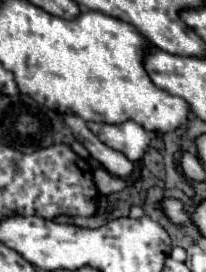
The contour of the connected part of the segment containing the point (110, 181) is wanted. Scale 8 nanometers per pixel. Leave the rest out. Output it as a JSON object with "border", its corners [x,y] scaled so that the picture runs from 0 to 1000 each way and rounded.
{"border":[[[471,618],[471,625],[451,632],[451,647],[461,647],[471,699],[481,699],[481,713],[500,713],[500,721],[529,721],[529,713],[549,713],[549,706],[587,706],[587,699],[607,691],[607,669],[597,669],[587,654],[510,632],[510,618]]]}

